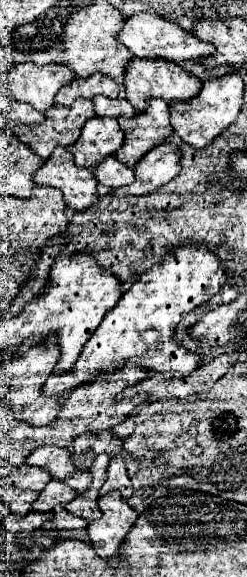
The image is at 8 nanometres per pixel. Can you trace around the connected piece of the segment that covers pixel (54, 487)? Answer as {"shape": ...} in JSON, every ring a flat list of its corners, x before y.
{"shape":[[51,480,43,492,39,494,39,498,33,502,33,510,37,512,49,512,59,504,67,504,77,496,77,490,73,490,71,486,67,486,63,480]]}

